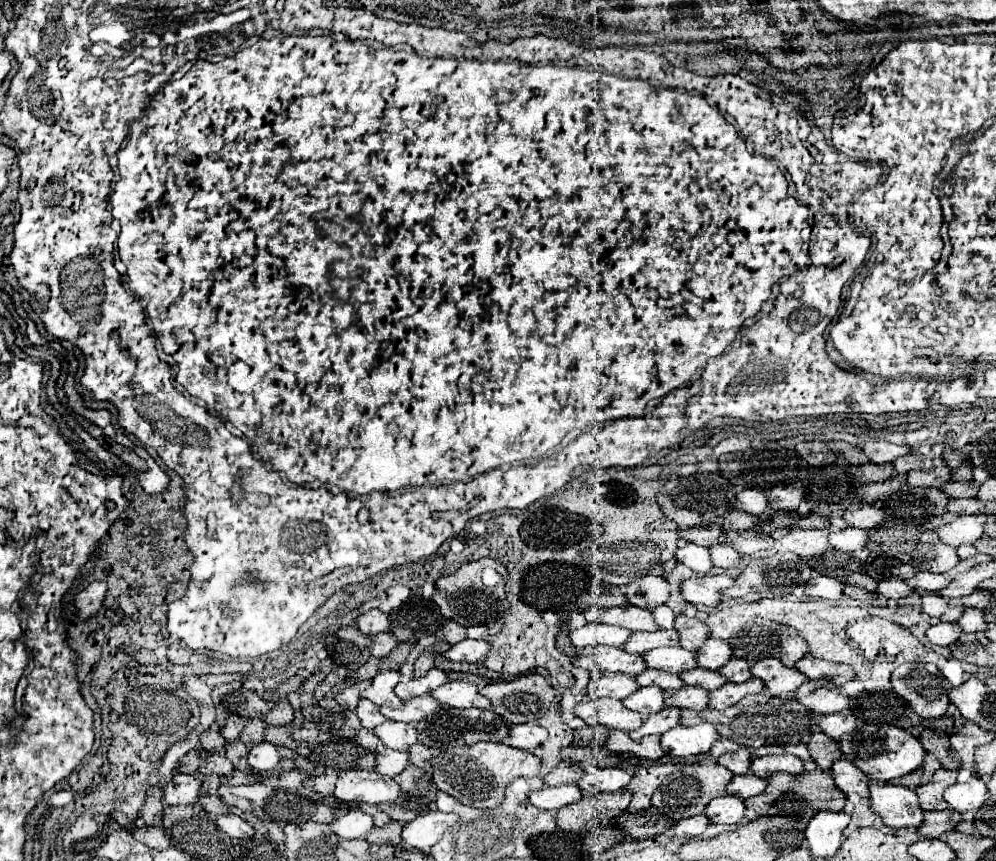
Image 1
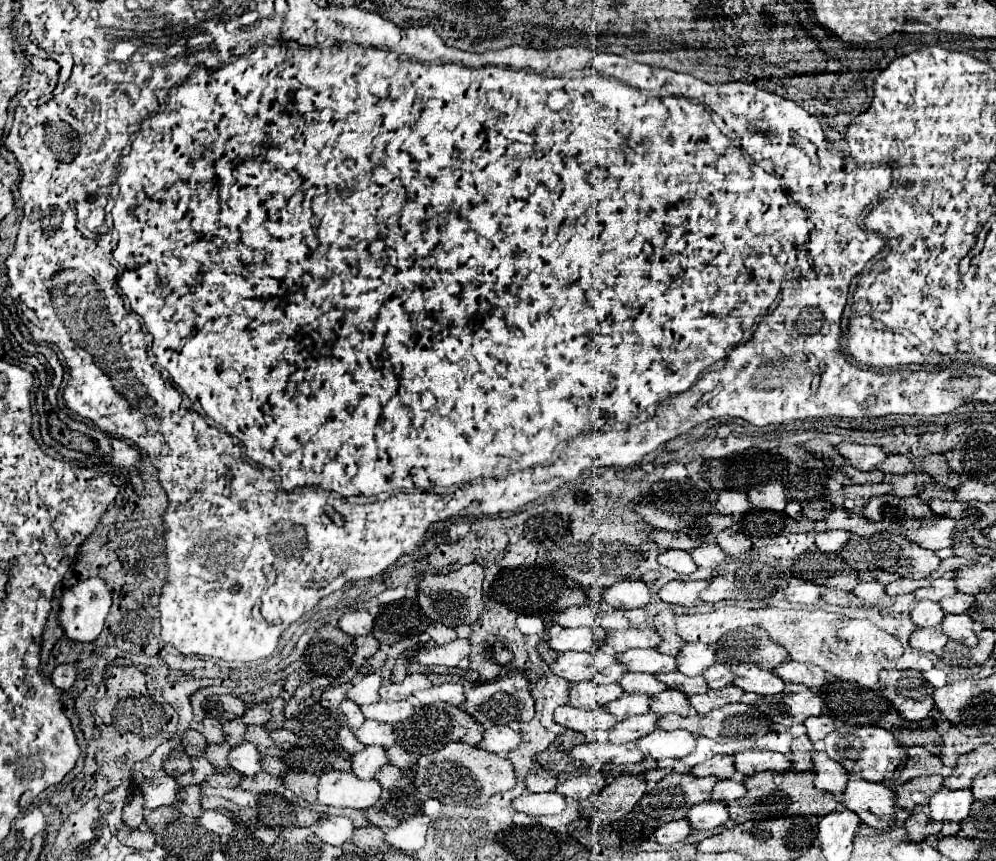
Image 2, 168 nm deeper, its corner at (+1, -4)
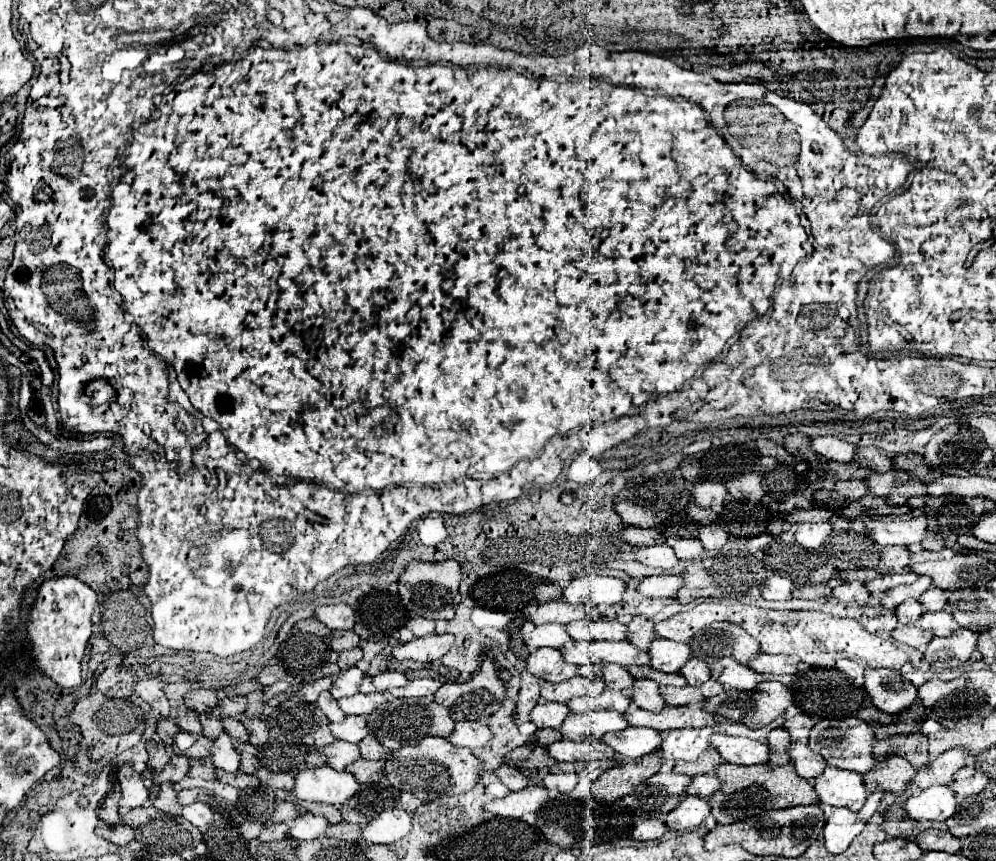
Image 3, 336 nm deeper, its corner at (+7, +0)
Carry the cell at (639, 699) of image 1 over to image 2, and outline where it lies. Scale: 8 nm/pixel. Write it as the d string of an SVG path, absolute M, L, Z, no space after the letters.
M624 693L624 697L616 699L616 701L610 701L608 705L604 705L604 709L612 715L616 715L618 719L624 719L624 717L630 717L630 715L642 715L646 713L650 707L648 707L648 701L650 697L648 695L628 695Z

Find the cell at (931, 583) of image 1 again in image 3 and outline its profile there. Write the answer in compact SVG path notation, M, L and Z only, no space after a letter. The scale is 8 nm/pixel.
M888 573L888 575L882 575L870 583L866 583L866 589L876 595L876 593L882 593L882 591L888 591L888 589L894 589L898 585L904 585L904 583L912 583L916 581L916 573L904 573L904 575L898 575L898 573Z

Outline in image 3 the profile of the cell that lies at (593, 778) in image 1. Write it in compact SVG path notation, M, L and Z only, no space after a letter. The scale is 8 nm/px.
M576 773L548 774L544 777L541 785L546 789L556 789L562 794L568 794L578 783L578 775Z

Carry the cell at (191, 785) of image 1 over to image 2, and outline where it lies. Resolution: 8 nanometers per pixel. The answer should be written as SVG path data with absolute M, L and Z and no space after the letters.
M162 775L156 779L144 779L140 783L140 791L144 797L146 809L156 809L162 805L174 805L178 801L176 799L178 783L168 775Z

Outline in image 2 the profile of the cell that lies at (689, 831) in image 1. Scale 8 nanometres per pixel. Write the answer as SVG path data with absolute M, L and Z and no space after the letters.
M680 819L680 821L670 821L660 825L654 833L652 833L652 839L660 845L672 845L672 843L678 843L678 841L684 841L688 835L690 835L690 823L686 819Z

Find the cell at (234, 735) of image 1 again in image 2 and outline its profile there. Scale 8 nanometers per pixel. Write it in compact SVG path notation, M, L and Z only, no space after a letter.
M204 719L202 721L204 729L202 735L206 737L208 743L222 743L224 741L224 733L222 733L222 723L218 719Z

